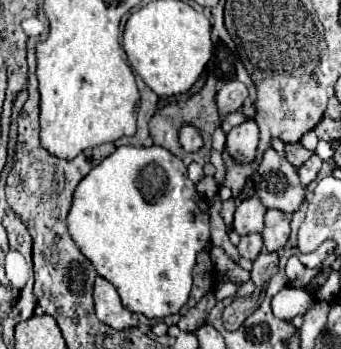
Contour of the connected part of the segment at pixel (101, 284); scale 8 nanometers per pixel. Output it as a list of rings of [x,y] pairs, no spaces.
[[[103,277],[95,279],[93,299],[95,299],[97,317],[101,323],[113,329],[129,329],[133,325],[133,313],[121,305],[117,289],[107,279]]]

